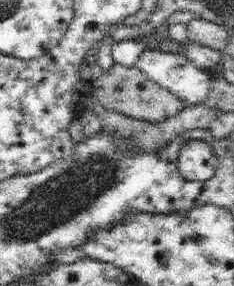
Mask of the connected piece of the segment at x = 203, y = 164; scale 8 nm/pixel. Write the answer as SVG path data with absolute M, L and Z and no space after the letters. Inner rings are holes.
M188 139L179 152L177 166L185 181L204 181L216 175L218 157L204 139Z

